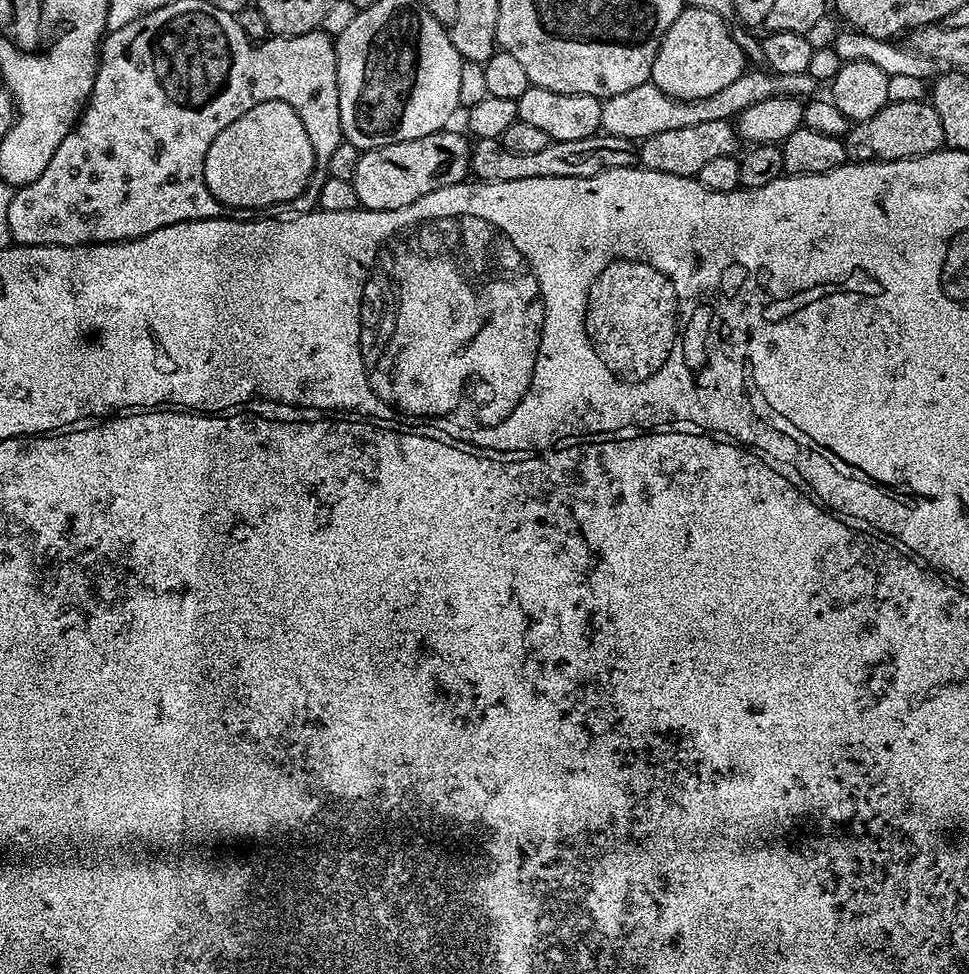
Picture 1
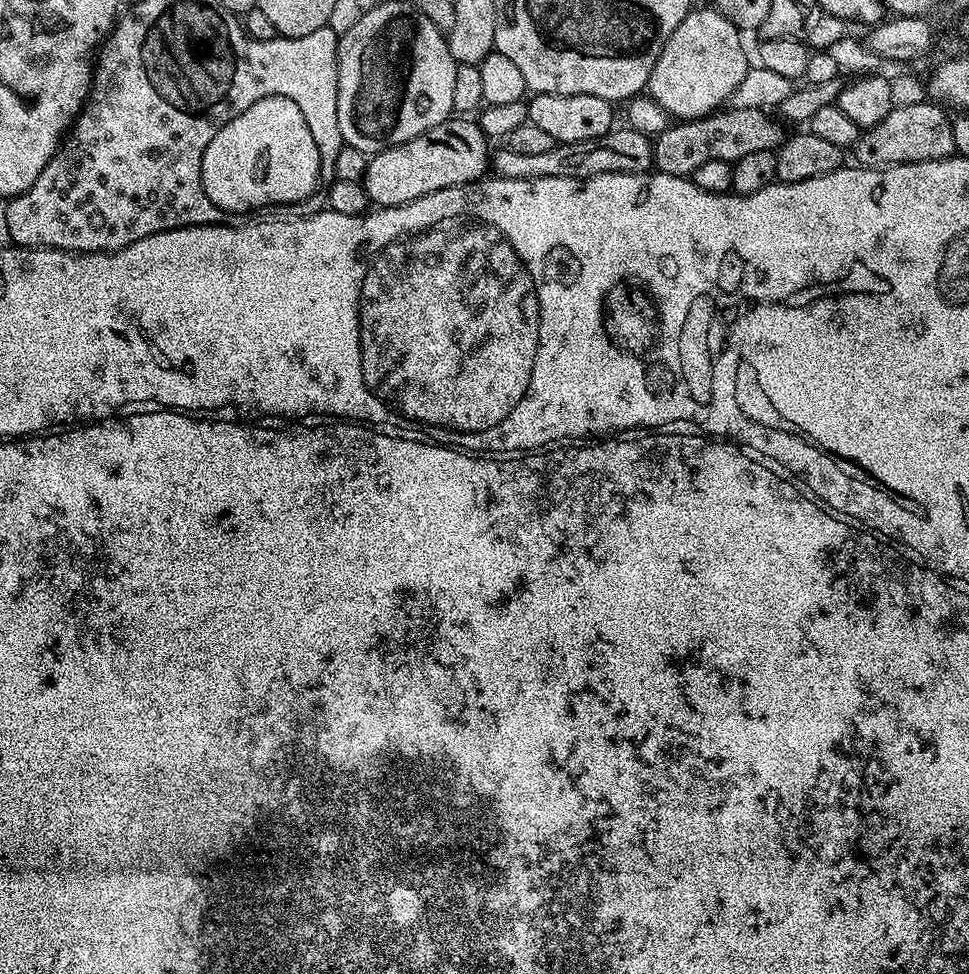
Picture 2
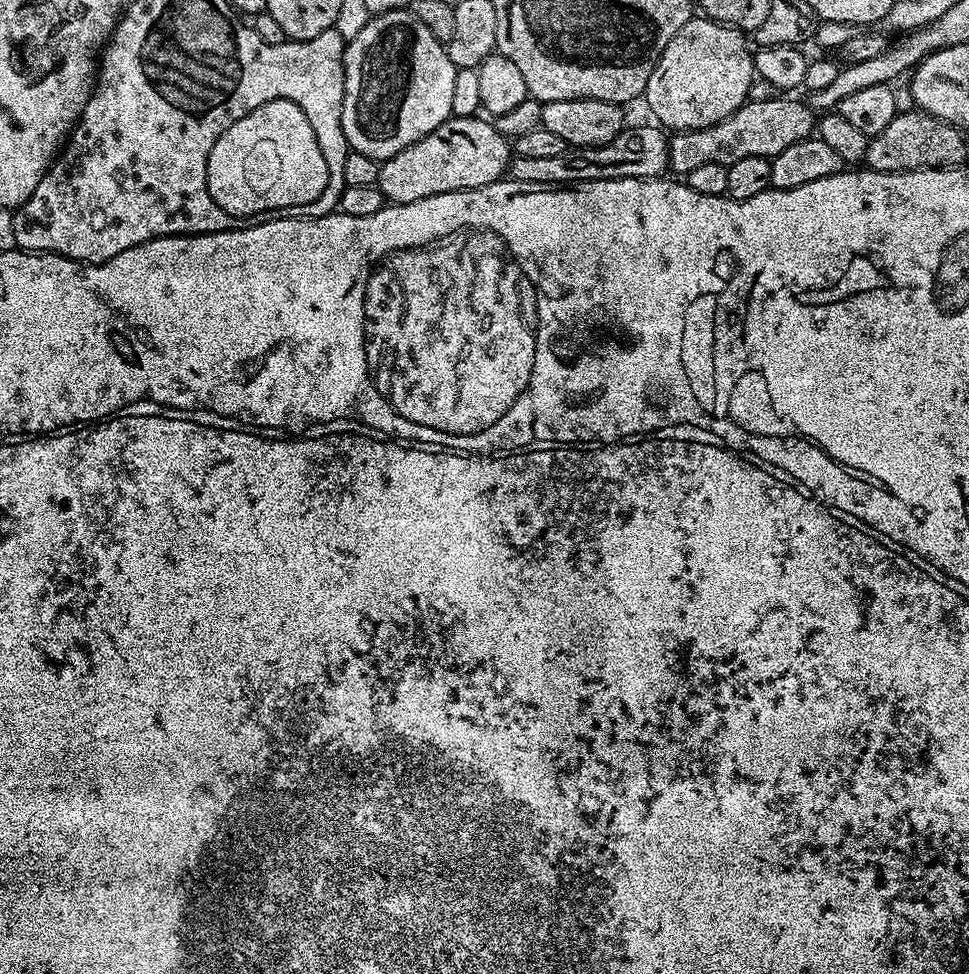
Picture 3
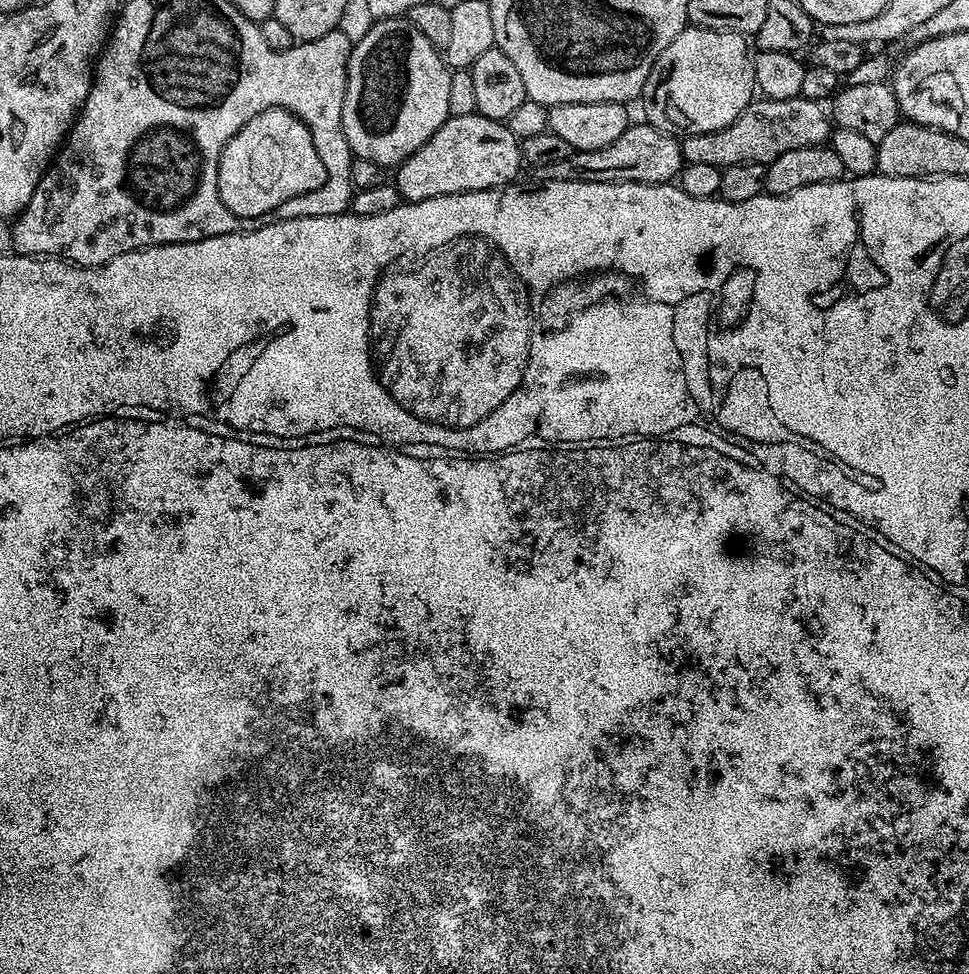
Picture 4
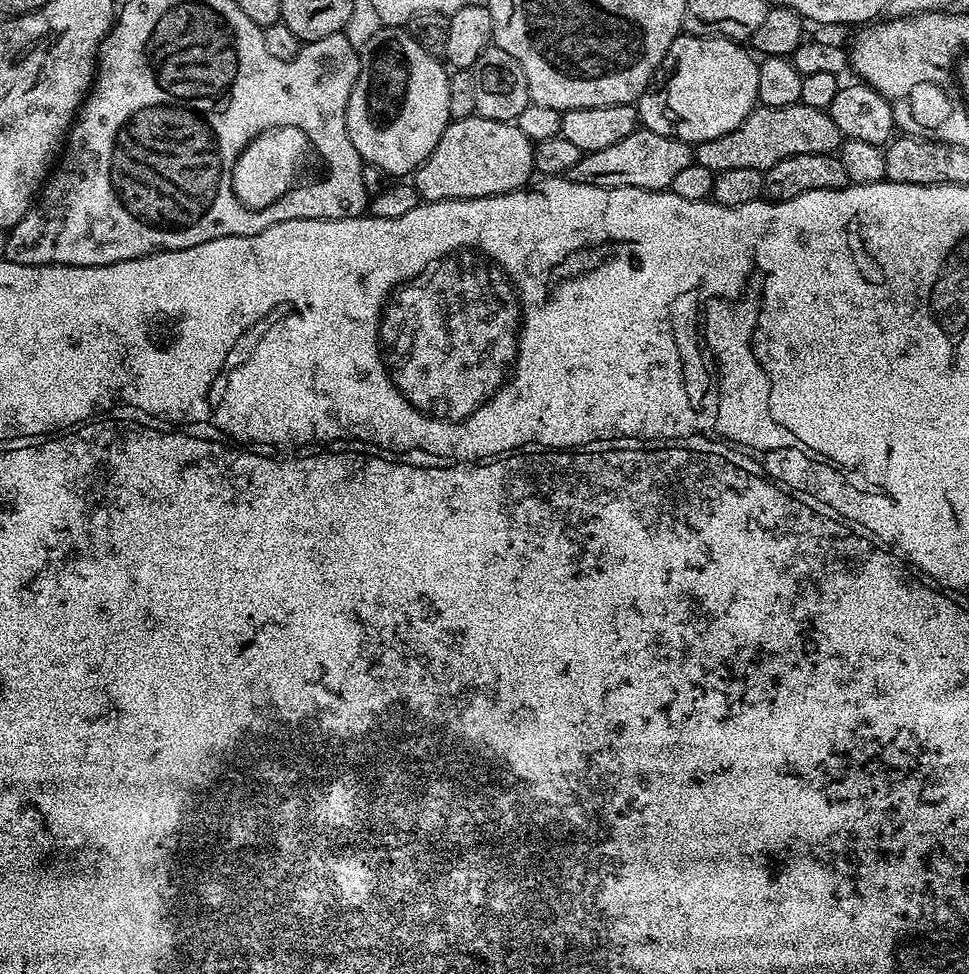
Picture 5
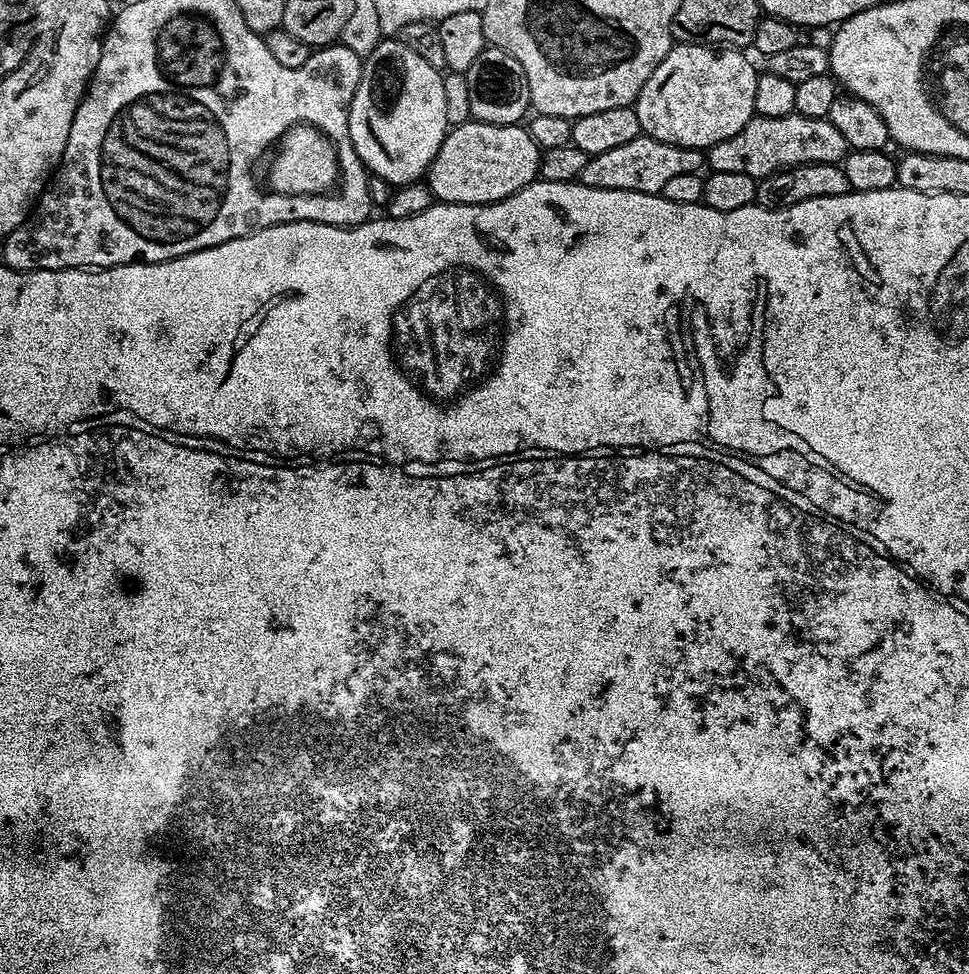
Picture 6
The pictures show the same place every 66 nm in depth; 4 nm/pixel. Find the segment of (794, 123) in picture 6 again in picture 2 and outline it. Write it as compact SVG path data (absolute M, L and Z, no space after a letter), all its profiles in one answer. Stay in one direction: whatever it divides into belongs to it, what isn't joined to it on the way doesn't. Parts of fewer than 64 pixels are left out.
M733 107L727 110L717 110L710 116L699 116L696 120L672 122L669 123L665 132L655 137L652 162L655 171L688 178L694 170L698 170L698 166L706 162L735 164L738 158L751 154L753 150L779 148L786 139L786 131L784 132L783 127L785 128L785 125L775 115L768 112Z

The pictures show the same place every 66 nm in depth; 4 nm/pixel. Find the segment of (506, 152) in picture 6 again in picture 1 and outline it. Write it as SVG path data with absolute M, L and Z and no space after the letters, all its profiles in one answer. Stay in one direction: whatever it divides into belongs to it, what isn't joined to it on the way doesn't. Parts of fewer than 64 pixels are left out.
M441 130L422 138L361 151L358 170L354 170L351 179L360 207L398 210L410 206L410 202L418 202L418 198L430 194L430 190L442 190L442 186L461 183L470 172L472 149L469 137L463 131L452 131Z

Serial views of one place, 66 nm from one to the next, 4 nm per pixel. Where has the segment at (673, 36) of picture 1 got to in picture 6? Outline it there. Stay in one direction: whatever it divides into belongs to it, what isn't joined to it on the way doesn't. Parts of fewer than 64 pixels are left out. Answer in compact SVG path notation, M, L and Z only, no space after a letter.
M673 43L672 49L658 62L658 70L650 74L646 86L638 94L635 102L640 131L667 144L677 144L683 148L707 150L726 138L734 138L746 122L756 115L754 106L754 86L758 75L743 51L731 46L713 46L711 44Z

